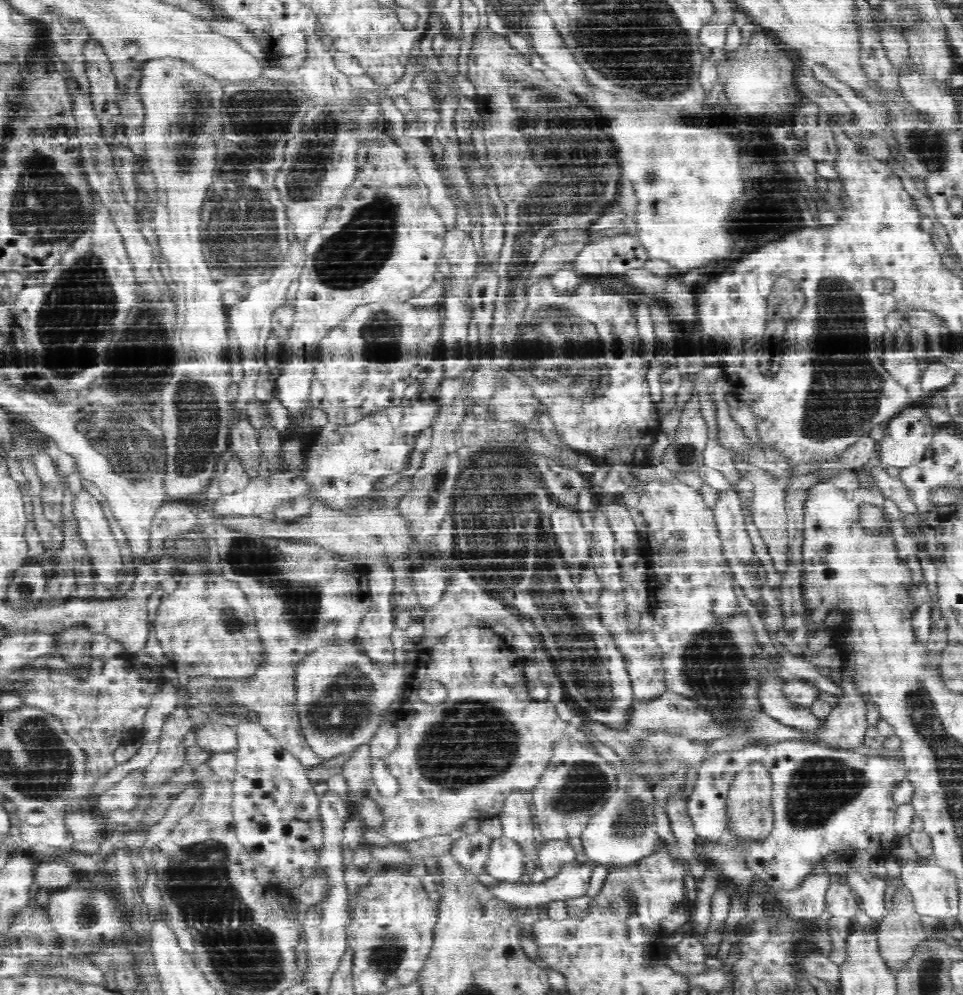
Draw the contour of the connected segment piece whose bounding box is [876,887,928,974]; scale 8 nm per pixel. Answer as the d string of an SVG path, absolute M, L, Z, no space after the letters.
M898 888L894 891L891 899L891 912L886 918L878 922L877 943L878 953L882 957L883 963L896 974L907 964L908 960L916 954L919 942L926 940L928 936L924 934L921 921L918 920L919 914L914 910L914 900L908 889Z

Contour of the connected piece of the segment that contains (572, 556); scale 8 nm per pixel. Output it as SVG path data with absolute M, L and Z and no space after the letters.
M559 503L552 512L552 526L560 548L564 550L564 558L568 564L580 566L588 562L588 536L582 526L582 518L578 509L562 506Z

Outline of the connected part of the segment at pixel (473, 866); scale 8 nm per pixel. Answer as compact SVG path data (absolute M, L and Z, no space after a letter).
M482 833L464 834L454 840L448 853L462 868L479 875L485 872L484 864L488 858L491 841L490 837Z

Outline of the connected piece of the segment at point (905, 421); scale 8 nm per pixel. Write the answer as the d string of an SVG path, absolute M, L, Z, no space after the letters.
M910 408L897 414L885 426L880 444L880 462L896 468L907 468L924 460L936 429L926 409Z

